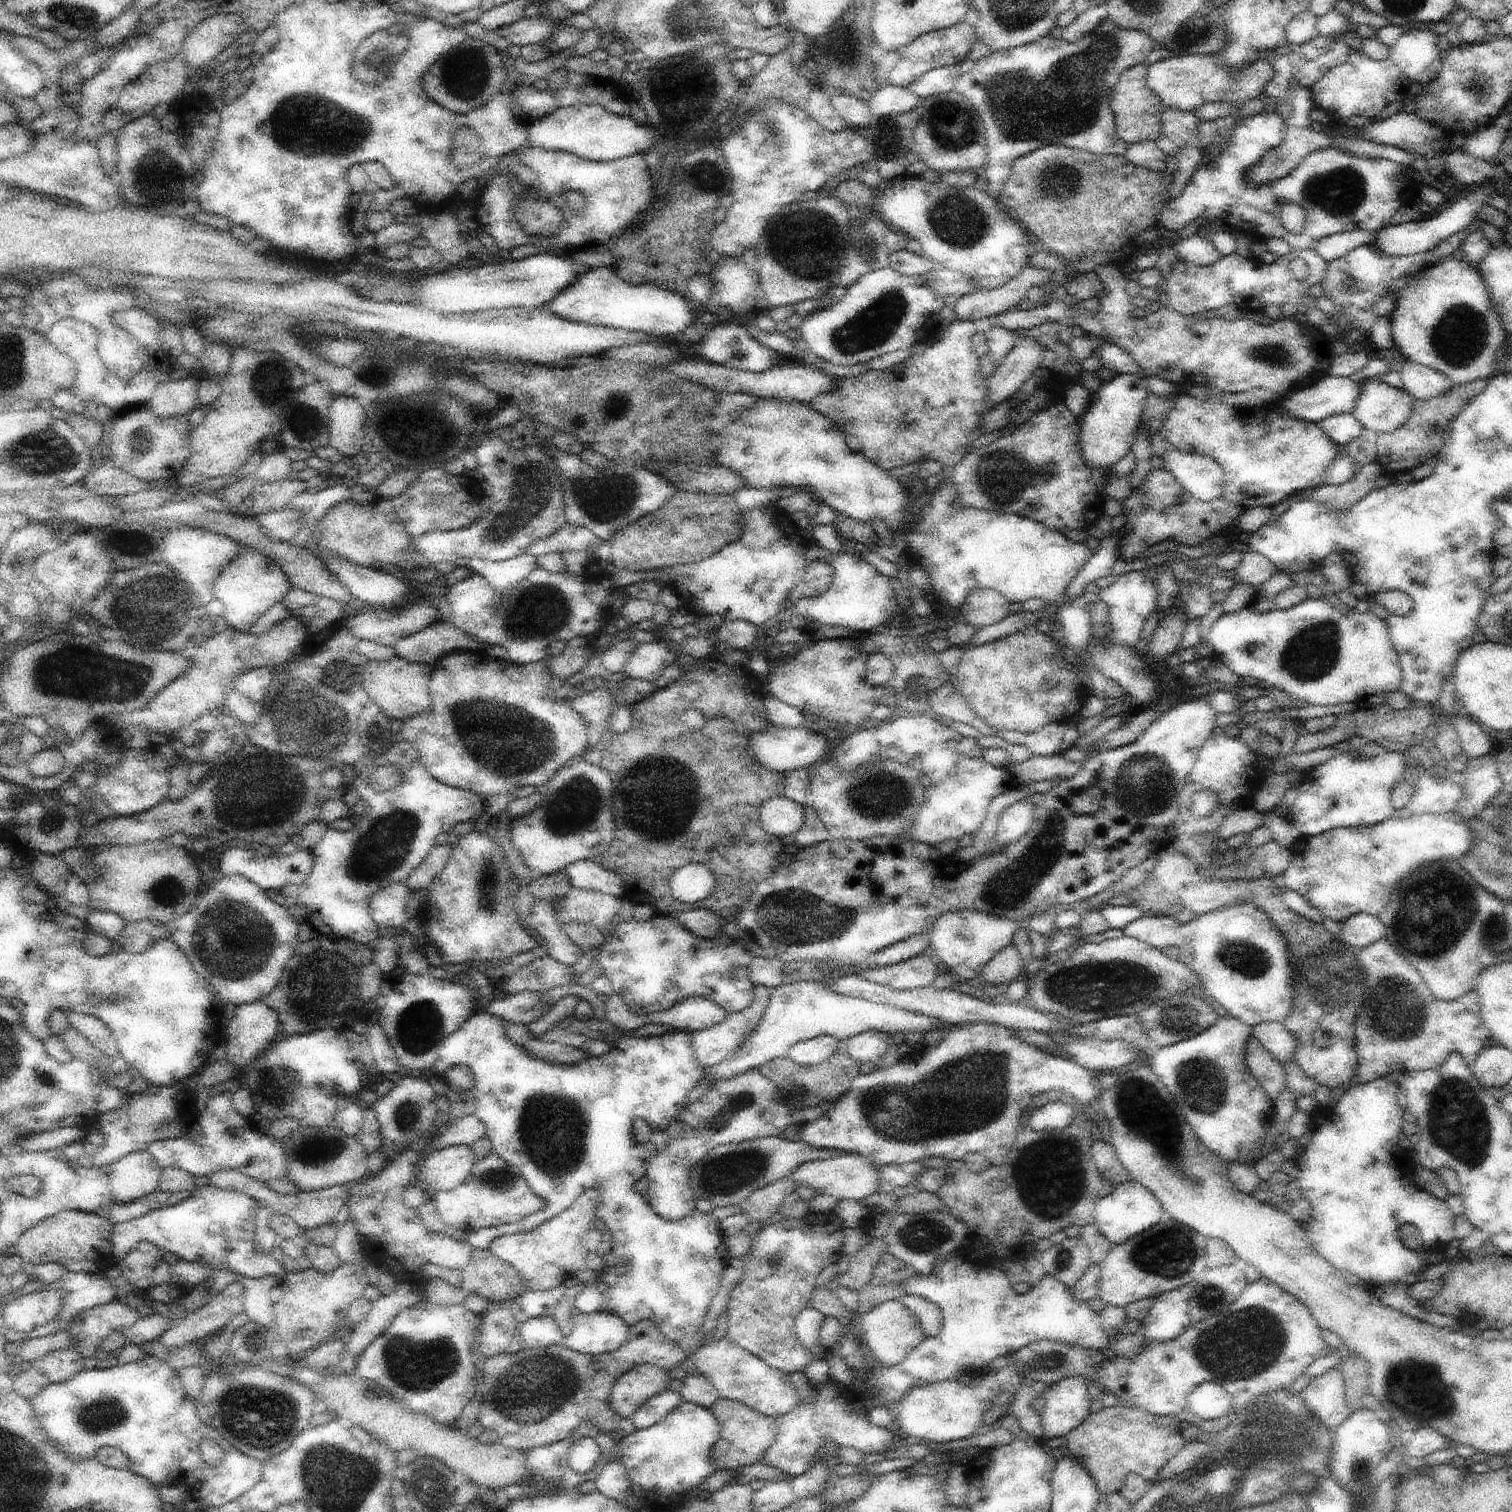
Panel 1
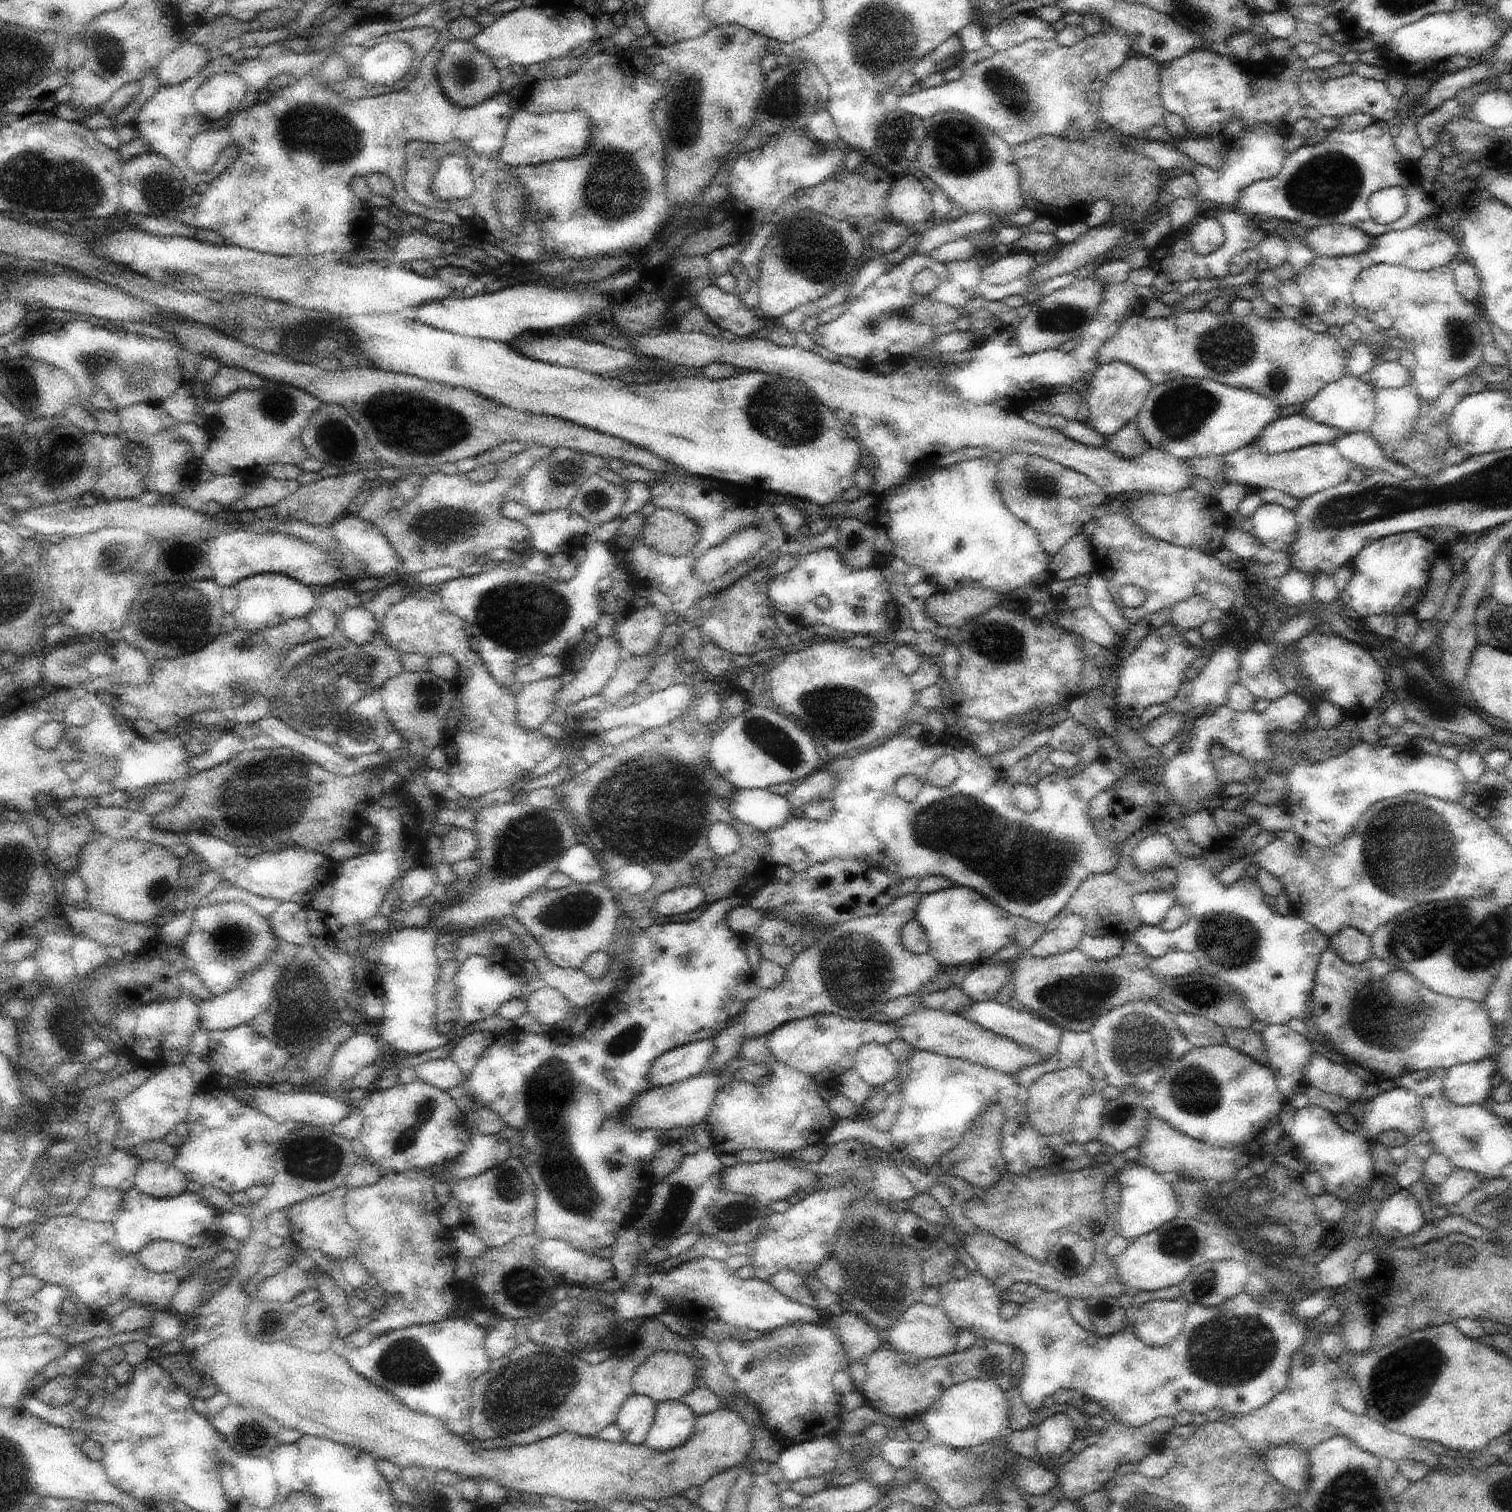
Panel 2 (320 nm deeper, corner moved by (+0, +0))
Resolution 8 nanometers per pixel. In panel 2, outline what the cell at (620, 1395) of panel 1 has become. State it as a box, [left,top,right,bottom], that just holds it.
[632,1351,701,1402]

